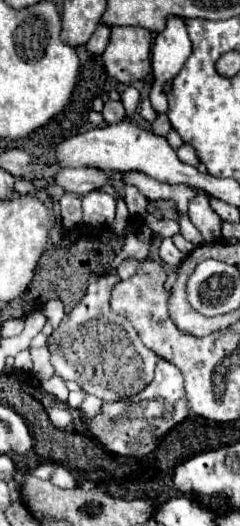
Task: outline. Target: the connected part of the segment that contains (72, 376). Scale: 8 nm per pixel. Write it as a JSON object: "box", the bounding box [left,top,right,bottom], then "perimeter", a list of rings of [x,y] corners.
{"box":[49,274,161,402],"perimeter":[[[117,274],[89,276],[89,288],[83,300],[61,320],[59,328],[49,338],[51,364],[63,380],[77,382],[87,394],[105,402],[117,402],[139,394],[155,376],[155,366],[161,360],[153,350],[143,346],[131,322],[109,308],[111,290],[119,282]]]}

